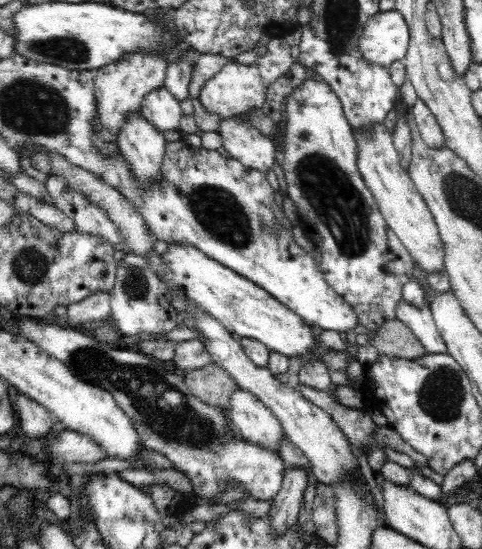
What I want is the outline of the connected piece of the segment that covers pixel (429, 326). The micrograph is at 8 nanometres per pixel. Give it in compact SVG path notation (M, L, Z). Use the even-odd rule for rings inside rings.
M401 301L396 311L397 320L401 321L421 342L425 354L450 355L448 347L441 338L429 307L415 307Z

